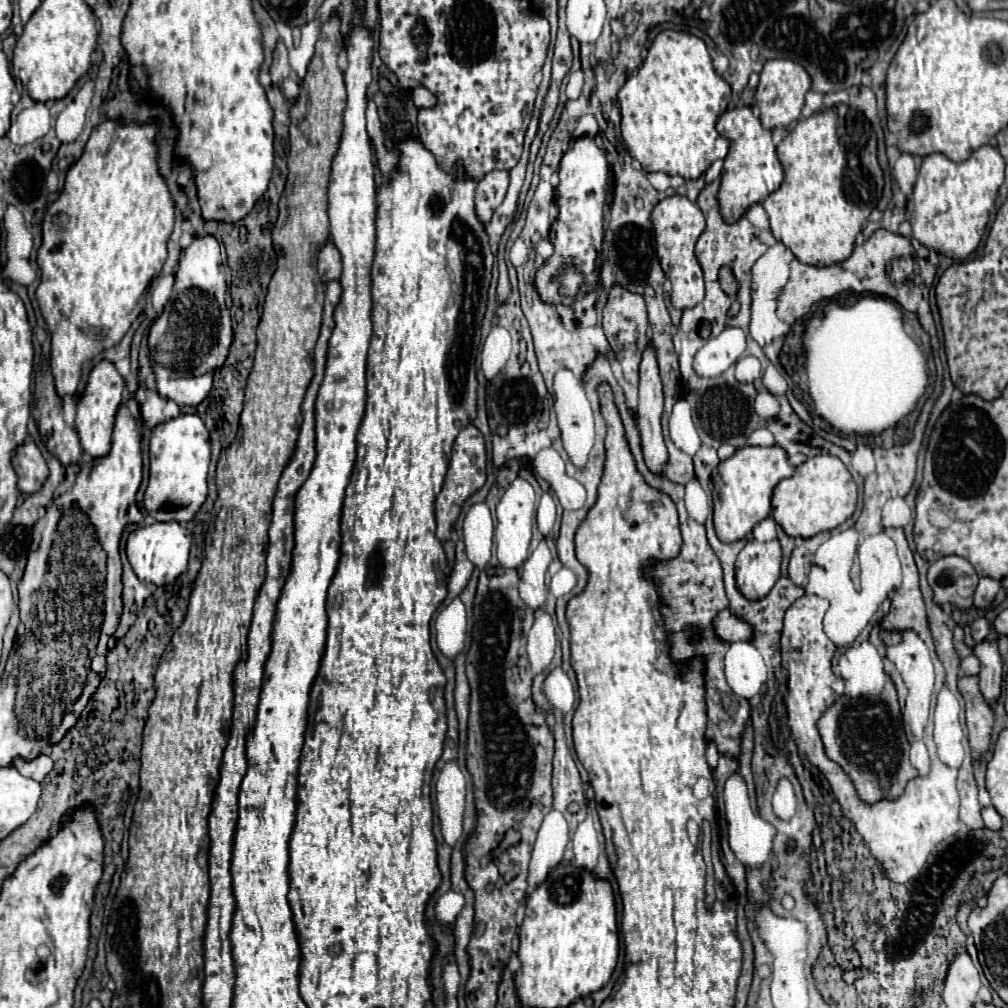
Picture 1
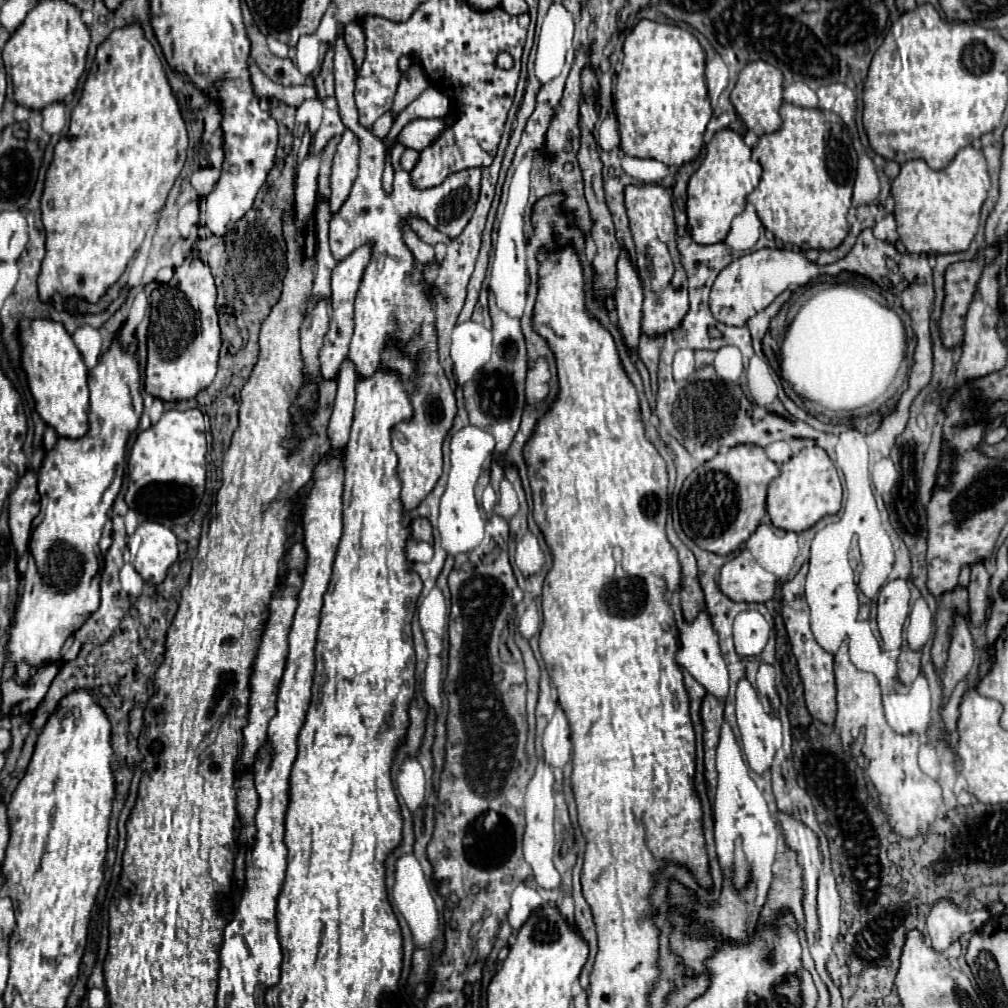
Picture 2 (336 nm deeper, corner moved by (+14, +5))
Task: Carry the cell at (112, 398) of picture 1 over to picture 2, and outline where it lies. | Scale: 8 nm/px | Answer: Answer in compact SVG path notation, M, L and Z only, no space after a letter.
M33 320L21 328L21 362L27 372L29 388L39 416L55 428L61 438L81 438L89 430L89 370L63 324L51 320Z

